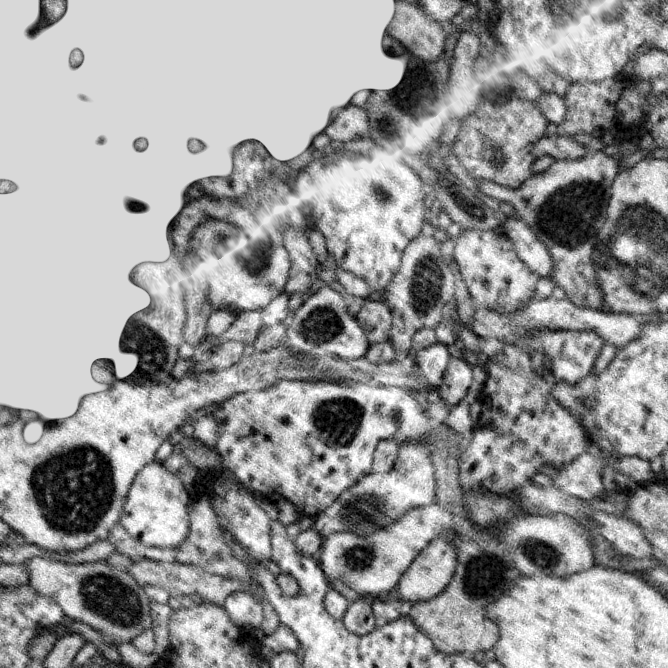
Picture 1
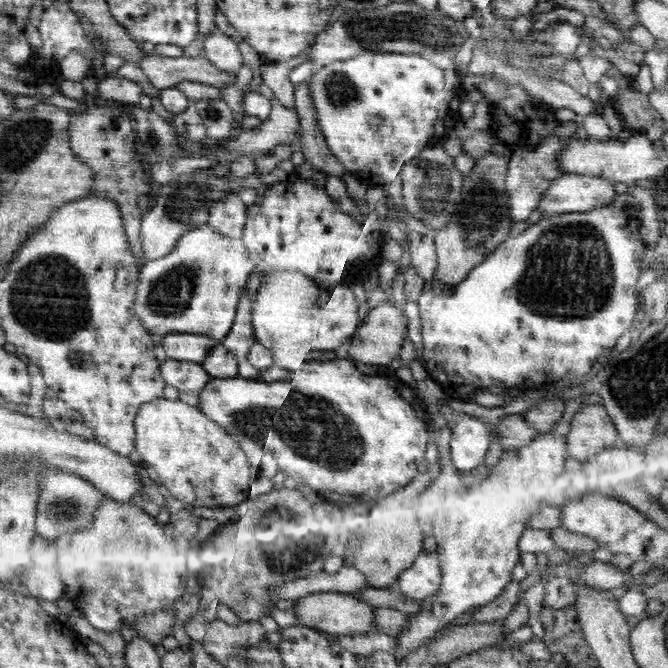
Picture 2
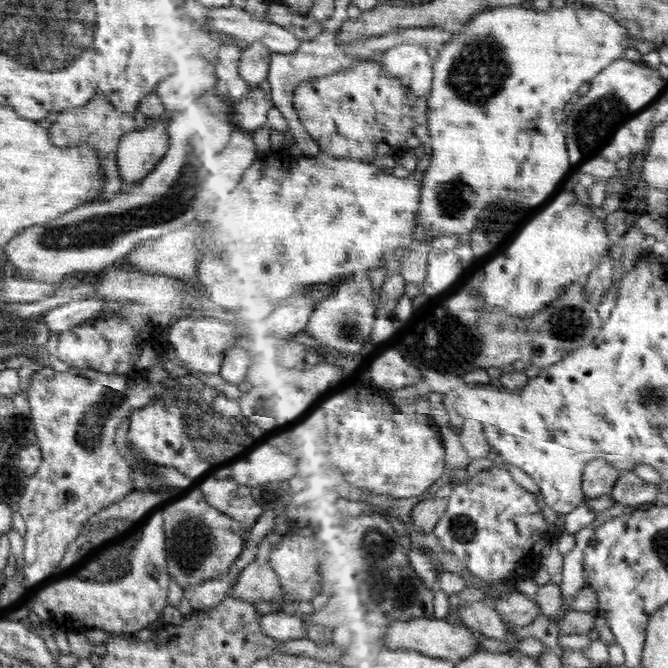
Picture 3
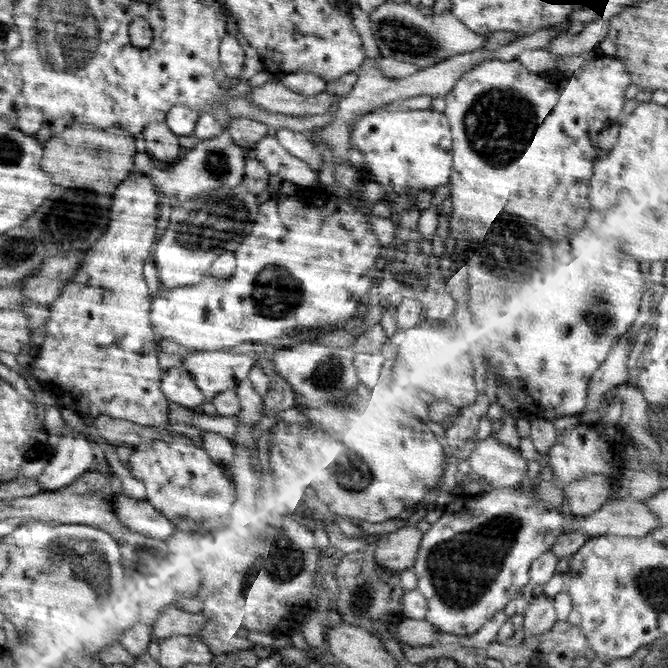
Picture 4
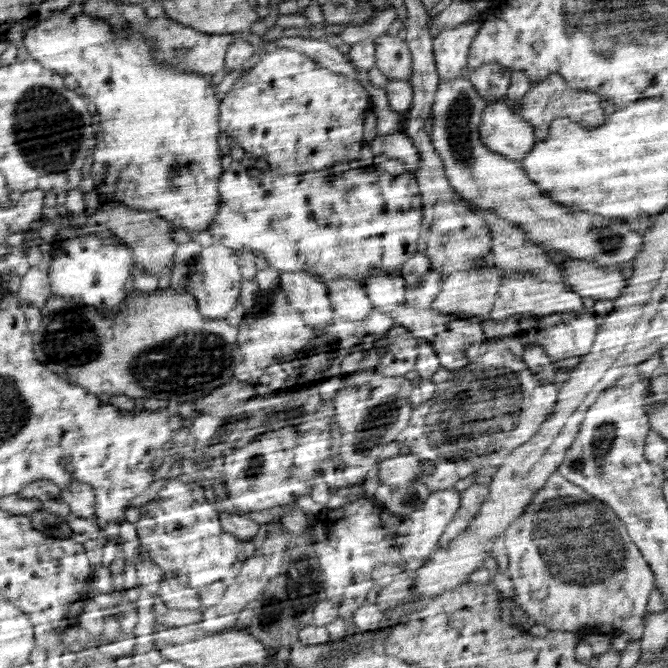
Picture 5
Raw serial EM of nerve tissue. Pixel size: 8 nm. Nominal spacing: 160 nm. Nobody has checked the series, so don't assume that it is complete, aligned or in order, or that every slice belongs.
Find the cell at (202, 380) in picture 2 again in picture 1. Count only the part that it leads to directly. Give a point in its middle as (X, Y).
(452, 386)

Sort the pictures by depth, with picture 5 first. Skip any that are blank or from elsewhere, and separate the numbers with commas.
5, 3, 1, 4, 2

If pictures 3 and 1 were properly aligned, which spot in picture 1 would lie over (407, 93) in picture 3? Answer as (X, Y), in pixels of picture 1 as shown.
(157, 501)

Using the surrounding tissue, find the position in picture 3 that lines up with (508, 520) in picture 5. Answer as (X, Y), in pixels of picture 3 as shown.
(167, 518)

